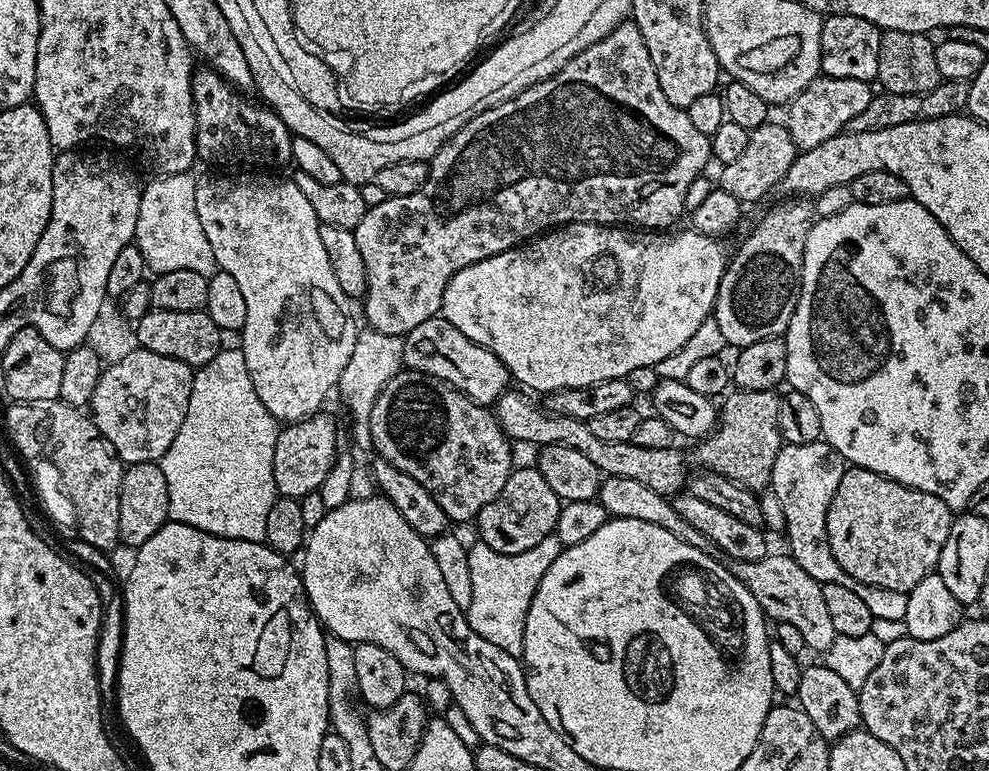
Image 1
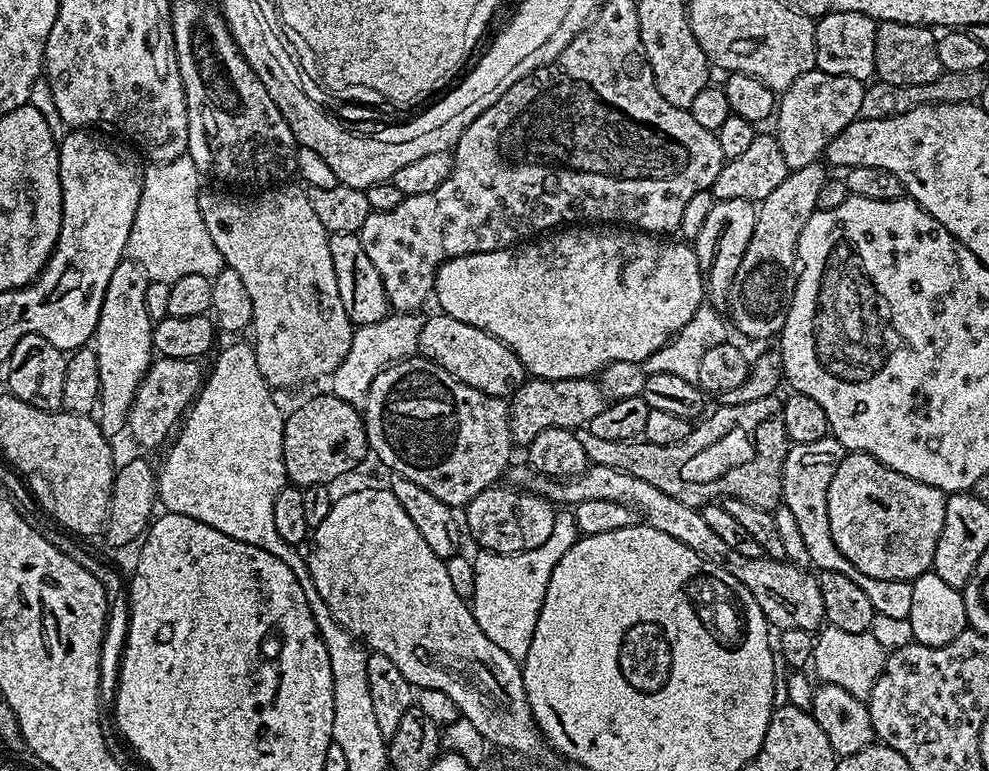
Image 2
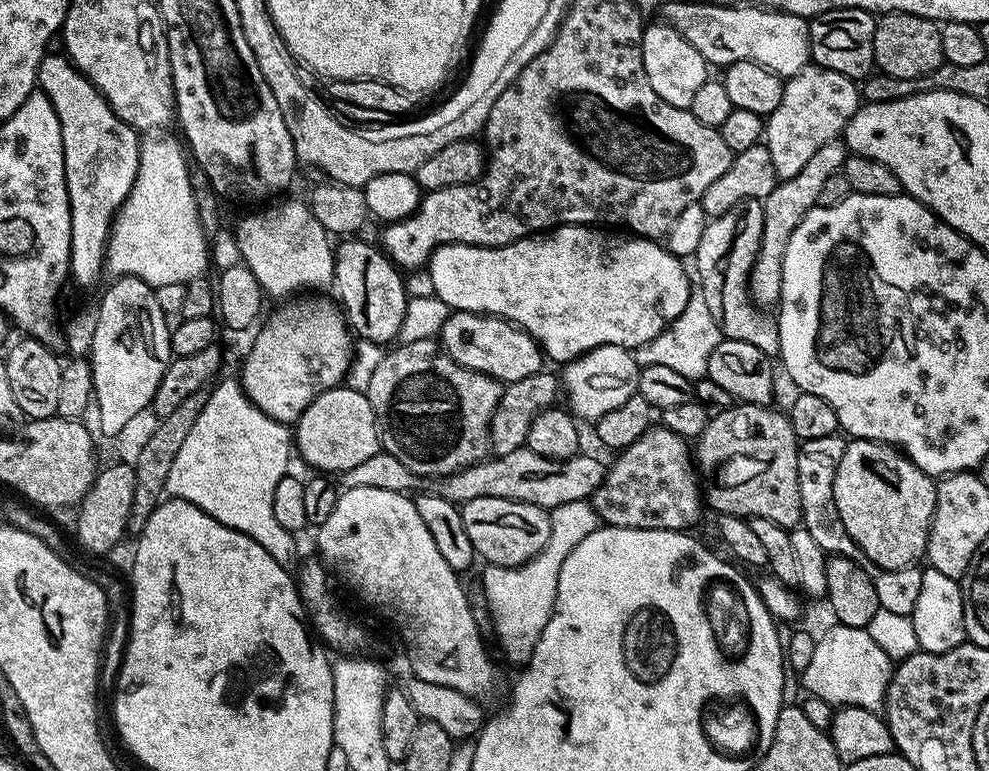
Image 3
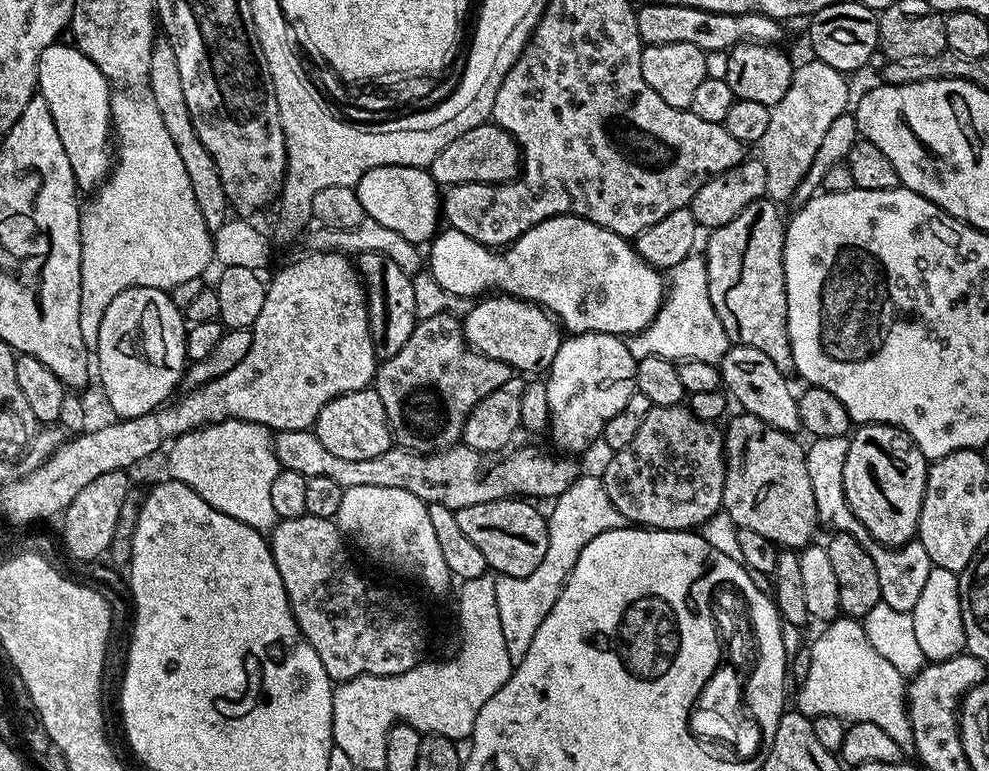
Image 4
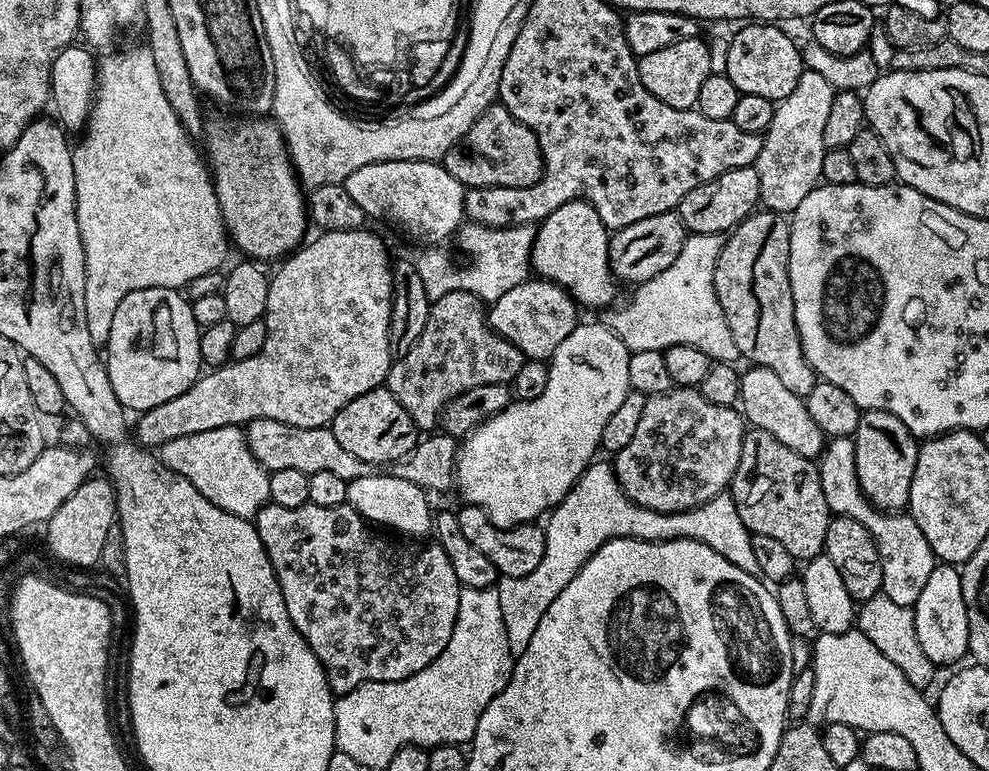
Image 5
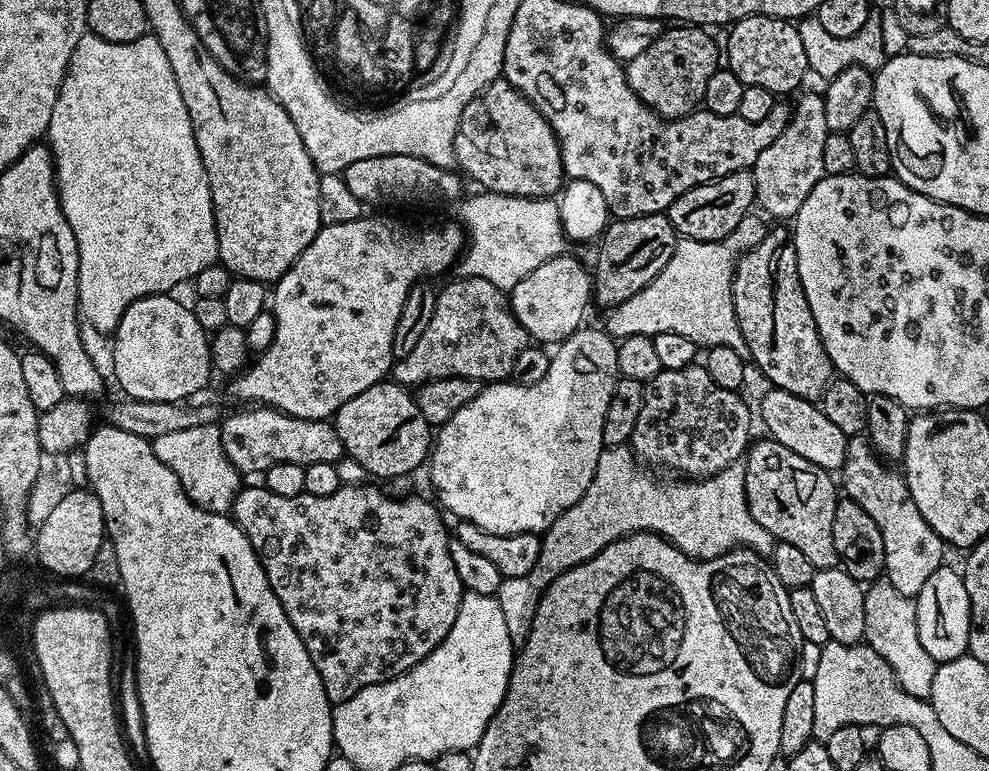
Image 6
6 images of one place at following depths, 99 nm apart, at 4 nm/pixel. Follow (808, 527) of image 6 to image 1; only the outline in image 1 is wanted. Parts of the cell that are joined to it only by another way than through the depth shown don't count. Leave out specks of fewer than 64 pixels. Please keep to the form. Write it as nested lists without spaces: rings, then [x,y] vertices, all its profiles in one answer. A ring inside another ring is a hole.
[[[509,390],[500,395],[494,405],[496,421],[502,426],[508,439],[513,442],[521,440],[524,444],[557,444],[558,446],[571,446],[578,450],[604,476],[617,476],[618,478],[634,478],[634,482],[642,482],[642,486],[650,486],[650,490],[658,490],[658,494],[669,498],[677,495],[687,485],[690,479],[688,464],[684,456],[679,452],[679,447],[673,446],[666,450],[646,450],[642,446],[631,442],[602,442],[590,430],[586,420],[578,418],[566,418],[565,416],[553,416],[547,407],[535,404],[533,397],[527,391]],[[732,390],[723,397],[718,408],[718,423],[699,441],[696,460],[701,469],[717,472],[757,494],[772,483],[774,458],[782,447],[778,426],[780,396],[775,391],[742,392]]]

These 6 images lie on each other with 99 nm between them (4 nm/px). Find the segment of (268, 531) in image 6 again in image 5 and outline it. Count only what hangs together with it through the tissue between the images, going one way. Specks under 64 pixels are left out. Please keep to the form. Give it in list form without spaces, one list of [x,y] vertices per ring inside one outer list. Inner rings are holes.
[[[274,503],[263,504],[256,512],[254,523],[258,530],[258,538],[262,538],[262,546],[272,563],[274,574],[278,578],[278,586],[282,590],[282,598],[286,602],[286,610],[290,614],[290,622],[302,634],[302,638],[314,650],[322,670],[326,674],[328,684],[333,693],[343,694],[362,686],[366,682],[394,682],[410,678],[410,674],[418,674],[442,650],[446,650],[446,642],[454,634],[454,622],[458,618],[458,598],[461,586],[458,582],[458,574],[454,574],[454,566],[450,566],[450,558],[446,558],[446,550],[435,542],[424,544],[421,548],[415,548],[415,543],[395,544],[384,536],[379,536],[377,529],[371,523],[360,516],[348,503],[342,506],[314,506],[307,503],[302,506],[278,506]]]

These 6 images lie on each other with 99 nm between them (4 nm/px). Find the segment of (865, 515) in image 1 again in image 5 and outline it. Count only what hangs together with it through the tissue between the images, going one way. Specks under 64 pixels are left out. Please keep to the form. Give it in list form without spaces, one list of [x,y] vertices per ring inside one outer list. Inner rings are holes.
[[[886,410],[861,411],[855,434],[854,460],[858,466],[858,482],[866,498],[882,512],[899,513],[907,509],[910,482],[914,482],[914,466],[918,466],[918,438],[902,422]]]

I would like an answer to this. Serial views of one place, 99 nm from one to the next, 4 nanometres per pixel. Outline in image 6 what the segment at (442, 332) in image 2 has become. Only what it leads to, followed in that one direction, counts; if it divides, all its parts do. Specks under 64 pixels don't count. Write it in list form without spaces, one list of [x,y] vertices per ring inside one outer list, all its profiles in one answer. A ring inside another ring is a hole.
[[[569,254],[554,256],[536,270],[530,272],[510,291],[510,303],[512,312],[518,318],[518,322],[528,331],[529,337],[541,345],[559,345],[567,336],[571,336],[585,323],[584,311],[594,300],[594,276],[591,271],[584,269],[584,264],[580,260],[575,260]]]

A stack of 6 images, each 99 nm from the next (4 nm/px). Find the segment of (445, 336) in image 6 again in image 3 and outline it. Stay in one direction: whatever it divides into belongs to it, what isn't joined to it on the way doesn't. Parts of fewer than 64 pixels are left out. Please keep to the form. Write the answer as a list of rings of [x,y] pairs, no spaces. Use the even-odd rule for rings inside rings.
[[[435,339],[401,343],[396,347],[383,353],[367,388],[368,401],[370,406],[374,406],[380,427],[381,449],[394,454],[394,458],[398,458],[398,462],[402,462],[402,466],[406,466],[406,470],[418,478],[449,476],[474,466],[479,460],[489,459],[492,446],[490,426],[505,385],[493,376],[475,372],[454,362]]]

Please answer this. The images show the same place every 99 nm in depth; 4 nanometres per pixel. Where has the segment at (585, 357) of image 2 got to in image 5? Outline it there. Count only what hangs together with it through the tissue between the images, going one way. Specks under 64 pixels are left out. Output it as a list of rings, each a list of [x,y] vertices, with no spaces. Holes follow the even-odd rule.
[[[571,200],[554,214],[539,221],[531,254],[531,271],[537,277],[561,284],[572,295],[577,305],[604,310],[613,303],[617,281],[608,265],[609,229],[598,217],[587,200]]]

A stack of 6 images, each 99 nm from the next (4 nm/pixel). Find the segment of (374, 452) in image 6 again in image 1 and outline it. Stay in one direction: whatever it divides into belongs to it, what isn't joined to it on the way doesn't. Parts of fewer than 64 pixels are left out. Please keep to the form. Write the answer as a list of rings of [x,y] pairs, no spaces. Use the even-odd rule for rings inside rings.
[[[325,414],[307,416],[305,420],[299,420],[297,424],[289,424],[280,428],[278,442],[274,446],[274,486],[281,496],[302,497],[311,492],[317,491],[330,474],[334,466],[338,449],[336,449],[336,424]]]

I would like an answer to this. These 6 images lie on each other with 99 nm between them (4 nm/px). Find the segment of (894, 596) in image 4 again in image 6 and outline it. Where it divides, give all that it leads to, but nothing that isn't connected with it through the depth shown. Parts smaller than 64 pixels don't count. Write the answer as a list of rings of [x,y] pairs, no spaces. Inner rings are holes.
[[[867,435],[847,437],[846,456],[842,476],[842,492],[847,499],[858,502],[874,522],[878,522],[878,530],[882,530],[882,546],[886,550],[884,571],[886,579],[892,583],[894,590],[903,596],[915,597],[926,586],[930,574],[945,563],[946,545],[934,530],[930,530],[930,522],[922,518],[918,506],[914,506],[914,498],[910,498],[910,490],[906,486],[903,475],[889,466],[872,448],[872,441]]]

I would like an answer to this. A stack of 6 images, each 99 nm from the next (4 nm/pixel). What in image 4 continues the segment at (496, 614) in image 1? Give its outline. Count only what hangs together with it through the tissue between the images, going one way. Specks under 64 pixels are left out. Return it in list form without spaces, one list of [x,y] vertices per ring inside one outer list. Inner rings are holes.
[[[581,474],[562,495],[555,497],[551,505],[552,513],[547,513],[548,545],[546,558],[534,570],[534,574],[525,576],[523,580],[513,580],[511,576],[500,576],[496,582],[498,594],[498,619],[502,621],[502,634],[506,637],[506,650],[510,653],[513,666],[526,658],[526,650],[530,650],[530,642],[534,642],[534,634],[538,634],[538,626],[550,614],[554,602],[562,594],[568,576],[578,562],[578,554],[598,534],[606,534],[615,528],[625,527],[626,521],[606,494],[606,486],[599,475]]]

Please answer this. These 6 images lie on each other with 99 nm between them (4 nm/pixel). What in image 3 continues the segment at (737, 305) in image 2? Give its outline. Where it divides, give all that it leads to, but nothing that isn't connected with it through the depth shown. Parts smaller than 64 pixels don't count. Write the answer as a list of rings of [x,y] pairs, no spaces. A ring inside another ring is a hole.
[[[840,138],[818,146],[817,152],[810,157],[810,162],[806,162],[806,166],[802,166],[802,170],[794,174],[794,178],[779,181],[776,189],[762,201],[762,242],[748,279],[748,295],[752,297],[752,303],[757,308],[772,310],[779,305],[782,294],[782,262],[786,258],[786,246],[790,246],[790,234],[798,230],[798,222],[802,222],[804,215],[811,208],[817,207],[822,186],[835,172],[843,169],[844,159],[849,154],[843,139]]]

